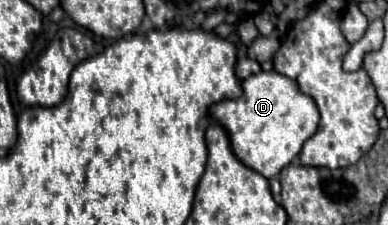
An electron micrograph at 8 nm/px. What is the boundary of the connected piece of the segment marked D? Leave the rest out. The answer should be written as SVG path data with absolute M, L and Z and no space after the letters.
M262 70L260 74L252 74L250 78L246 78L242 82L242 88L244 88L244 92L240 98L220 100L218 104L214 104L210 108L210 114L212 114L212 118L216 118L216 122L220 126L224 126L228 130L234 154L246 166L260 172L264 178L272 178L272 176L280 174L280 170L284 166L288 166L300 154L302 144L316 132L318 122L320 122L320 114L318 114L314 100L308 94L304 94L294 80L290 80L288 76L282 76L274 70L266 70L266 72Z

